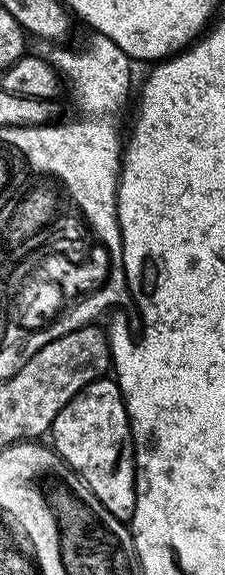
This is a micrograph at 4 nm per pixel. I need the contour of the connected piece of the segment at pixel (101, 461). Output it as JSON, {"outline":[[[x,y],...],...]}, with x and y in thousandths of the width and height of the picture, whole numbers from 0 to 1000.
{"outline":[[[462,654],[436,657],[427,664],[400,664],[373,678],[351,678],[342,689],[324,696],[307,696],[307,703],[289,703],[289,710],[271,710],[271,717],[253,717],[253,723],[236,730],[218,750],[218,762],[231,762],[222,767],[236,770],[244,788],[351,826],[356,835],[404,850],[413,863],[431,863],[431,870],[449,870],[449,877],[471,887],[502,897],[520,897],[520,904],[578,910],[591,890],[600,889],[600,878],[609,877],[609,863],[600,861],[600,786],[582,772],[582,739],[564,729],[564,711],[547,701],[547,685],[529,678],[524,663],[507,656]]]}

